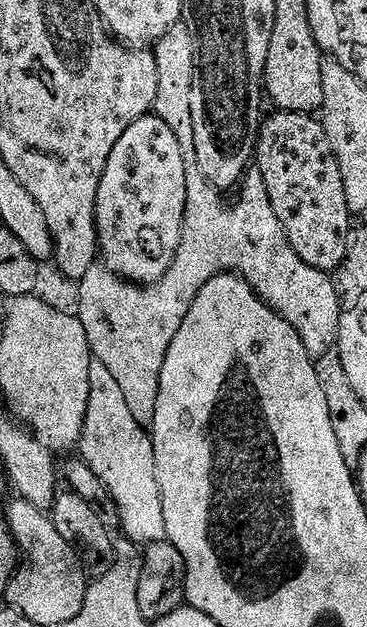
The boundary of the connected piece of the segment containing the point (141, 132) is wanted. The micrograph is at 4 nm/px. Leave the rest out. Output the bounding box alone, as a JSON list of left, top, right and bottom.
[97,113,187,283]

